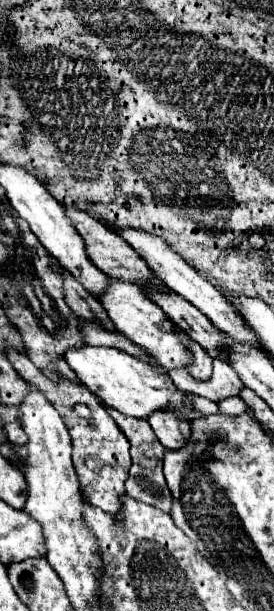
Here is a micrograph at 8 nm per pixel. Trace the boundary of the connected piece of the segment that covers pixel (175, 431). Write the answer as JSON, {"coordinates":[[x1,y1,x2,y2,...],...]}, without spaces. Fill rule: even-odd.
{"coordinates":[[160,410,154,412,152,418,148,418,158,442,166,448,166,450,180,450,184,448,184,444,188,444,188,438,192,434,190,424,182,422,176,418,176,414,168,412,168,410]]}

